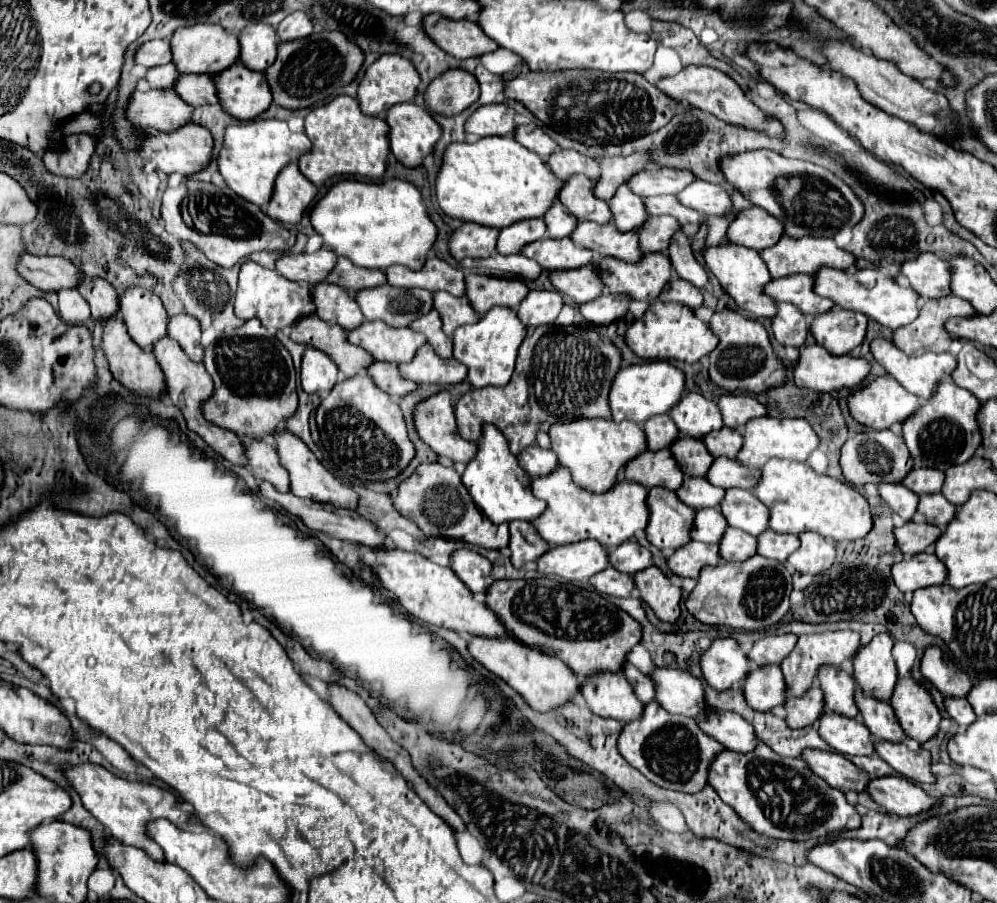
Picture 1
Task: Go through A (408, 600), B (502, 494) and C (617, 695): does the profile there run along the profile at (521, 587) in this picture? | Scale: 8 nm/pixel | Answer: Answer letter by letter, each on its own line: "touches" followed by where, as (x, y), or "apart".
A: touches (498, 617)
B: apart
C: touches (603, 672)

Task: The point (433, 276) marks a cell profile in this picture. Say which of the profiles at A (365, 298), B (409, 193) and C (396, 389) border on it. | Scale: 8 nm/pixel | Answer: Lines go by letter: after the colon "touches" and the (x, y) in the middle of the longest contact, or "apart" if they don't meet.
A: touches (410, 288)
B: touches (409, 268)
C: apart

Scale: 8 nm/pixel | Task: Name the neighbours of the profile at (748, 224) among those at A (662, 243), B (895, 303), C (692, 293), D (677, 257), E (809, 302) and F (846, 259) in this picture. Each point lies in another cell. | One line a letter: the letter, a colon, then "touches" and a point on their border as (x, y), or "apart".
A: apart
B: apart
C: apart
D: apart
E: apart
F: touches (773, 245)

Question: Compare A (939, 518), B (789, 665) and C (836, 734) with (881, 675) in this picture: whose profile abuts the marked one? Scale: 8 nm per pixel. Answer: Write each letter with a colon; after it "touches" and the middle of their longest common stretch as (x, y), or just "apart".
A: apart
B: touches (856, 655)
C: apart

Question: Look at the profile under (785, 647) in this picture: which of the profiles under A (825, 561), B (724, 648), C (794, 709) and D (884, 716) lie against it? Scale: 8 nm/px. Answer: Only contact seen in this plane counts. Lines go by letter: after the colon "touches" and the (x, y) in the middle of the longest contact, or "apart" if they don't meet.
A: apart
B: touches (749, 661)
C: apart
D: apart

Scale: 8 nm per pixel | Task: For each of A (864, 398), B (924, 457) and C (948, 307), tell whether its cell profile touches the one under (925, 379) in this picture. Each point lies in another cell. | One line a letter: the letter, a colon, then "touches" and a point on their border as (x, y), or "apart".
A: touches (905, 388)
B: touches (935, 389)
C: touches (918, 354)

